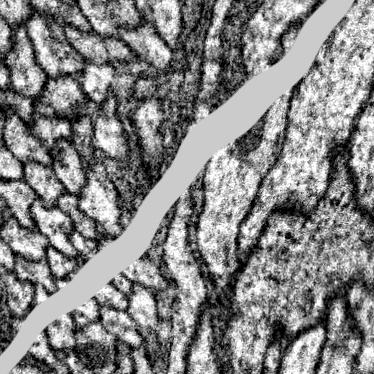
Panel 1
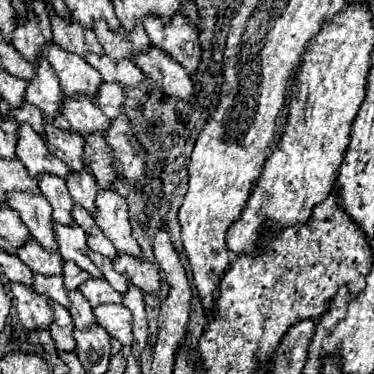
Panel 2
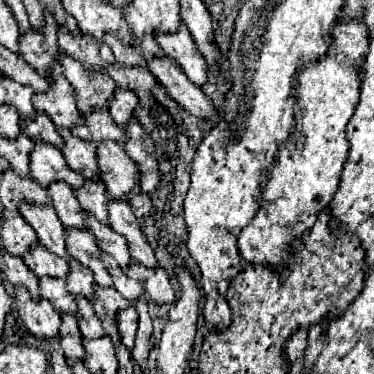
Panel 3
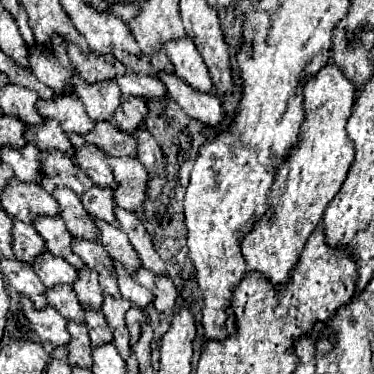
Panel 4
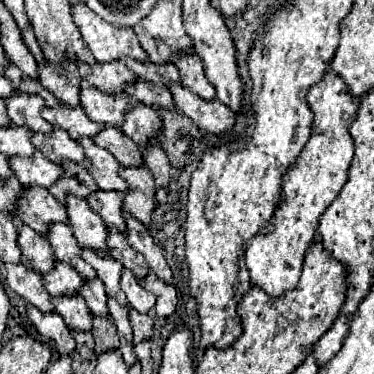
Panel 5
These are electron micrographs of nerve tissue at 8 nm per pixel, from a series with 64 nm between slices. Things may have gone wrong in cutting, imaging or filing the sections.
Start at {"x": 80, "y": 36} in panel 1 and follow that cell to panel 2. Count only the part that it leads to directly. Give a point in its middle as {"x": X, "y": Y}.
{"x": 125, "y": 73}

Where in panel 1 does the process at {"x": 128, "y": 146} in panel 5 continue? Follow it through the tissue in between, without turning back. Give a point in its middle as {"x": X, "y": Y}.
{"x": 64, "y": 99}

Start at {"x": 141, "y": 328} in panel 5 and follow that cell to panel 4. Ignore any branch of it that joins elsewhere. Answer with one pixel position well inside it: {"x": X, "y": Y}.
{"x": 136, "y": 320}

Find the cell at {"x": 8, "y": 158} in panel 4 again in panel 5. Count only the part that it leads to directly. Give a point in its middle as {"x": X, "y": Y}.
{"x": 37, "y": 171}

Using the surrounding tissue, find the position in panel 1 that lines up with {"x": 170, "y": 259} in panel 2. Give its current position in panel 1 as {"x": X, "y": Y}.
{"x": 184, "y": 268}

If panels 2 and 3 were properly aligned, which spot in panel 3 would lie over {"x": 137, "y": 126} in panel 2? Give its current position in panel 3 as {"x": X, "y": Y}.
{"x": 141, "y": 125}

